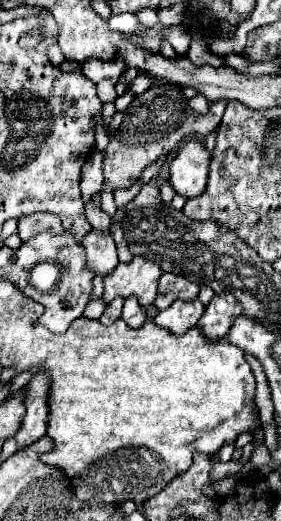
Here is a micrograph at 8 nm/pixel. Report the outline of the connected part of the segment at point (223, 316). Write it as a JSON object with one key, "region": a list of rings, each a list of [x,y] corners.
{"region":[[[222,293],[214,295],[210,305],[206,307],[204,315],[198,321],[198,329],[210,341],[224,339],[228,335],[232,321],[238,315],[242,315],[240,303],[236,303],[236,299],[232,295],[222,295]]]}

